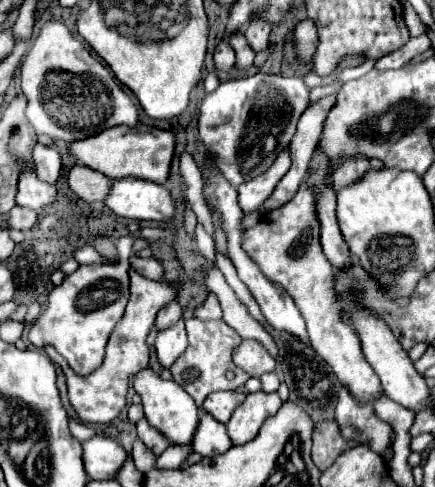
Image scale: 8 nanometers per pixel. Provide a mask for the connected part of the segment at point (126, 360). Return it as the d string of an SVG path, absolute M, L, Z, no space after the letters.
M132 268L128 270L128 276L130 276L130 300L128 300L128 306L126 306L126 312L124 312L122 320L116 324L116 328L114 328L114 332L112 332L112 336L110 336L110 340L106 344L104 362L102 362L100 368L96 368L96 372L92 372L92 374L88 374L84 378L84 376L76 374L74 370L70 370L66 360L52 346L44 348L46 354L52 358L52 362L56 362L64 370L66 382L68 382L70 404L74 406L74 410L80 416L80 420L88 422L88 424L108 424L126 406L130 378L136 372L140 372L140 368L148 366L146 336L148 336L148 332L152 328L152 322L156 320L158 310L176 296L174 286L148 280L148 278L140 276L138 272L134 272Z

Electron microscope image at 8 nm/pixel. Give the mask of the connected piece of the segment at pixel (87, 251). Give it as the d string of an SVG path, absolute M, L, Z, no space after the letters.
M82 246L74 252L74 260L78 264L92 264L92 262L106 262L92 246Z

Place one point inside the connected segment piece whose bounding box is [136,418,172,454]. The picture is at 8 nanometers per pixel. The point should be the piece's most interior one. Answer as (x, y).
(148, 434)

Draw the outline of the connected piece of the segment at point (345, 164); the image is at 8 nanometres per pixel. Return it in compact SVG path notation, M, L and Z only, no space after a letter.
M352 158L352 160L342 160L338 170L334 172L334 190L336 194L340 192L340 188L354 184L358 180L362 180L362 176L370 170L370 164L366 158Z

